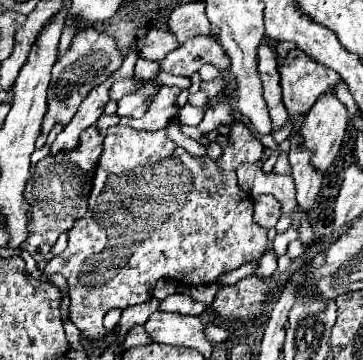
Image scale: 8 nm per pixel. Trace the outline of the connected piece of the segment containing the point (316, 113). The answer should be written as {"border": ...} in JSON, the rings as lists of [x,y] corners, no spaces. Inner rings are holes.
{"border":[[[333,92],[317,98],[305,114],[299,138],[301,146],[313,154],[311,166],[317,172],[325,172],[333,164],[345,136],[347,120],[347,110]]]}

